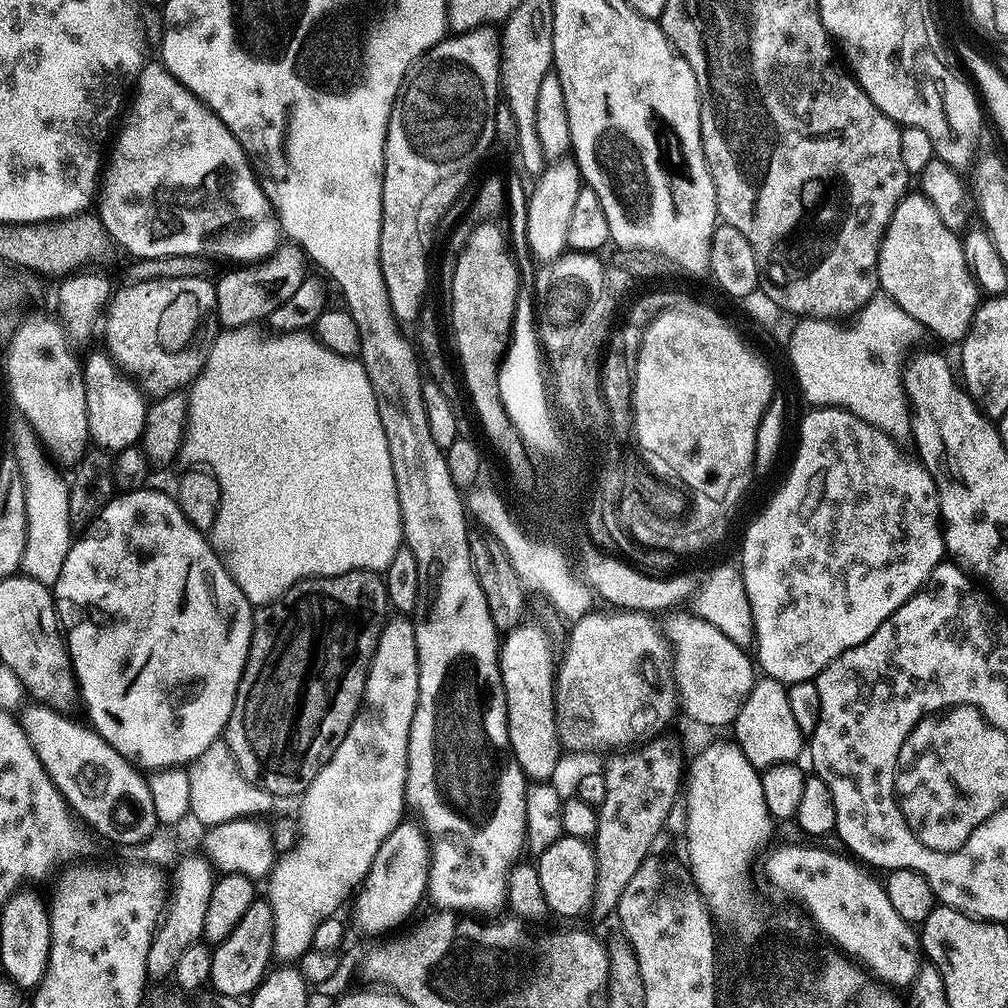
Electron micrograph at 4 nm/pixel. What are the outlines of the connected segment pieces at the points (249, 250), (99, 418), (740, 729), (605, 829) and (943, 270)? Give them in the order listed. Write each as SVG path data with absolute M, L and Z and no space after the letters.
M155 62L145 63L140 69L136 84L136 97L132 100L132 109L123 117L122 123L119 125L118 131L115 133L114 139L110 144L110 151L107 153L106 159L102 164L102 175L98 180L98 215L104 228L107 230L109 237L117 245L122 244L129 252L130 257L139 259L162 258L163 256L172 255L201 255L213 252L216 256L225 256L228 260L236 260L232 262L255 262L264 259L269 253L276 248L277 244L282 240L282 229L277 221L276 214L272 210L272 203L266 198L266 194L260 189L260 183L256 181L256 173L253 172L251 164L248 162L248 155L244 153L244 147L238 142L238 138L234 138L234 134L227 126L220 121L195 95L186 85L178 82L178 78L174 78L168 73L163 63Z
M107 351L92 352L88 356L88 361L83 361L84 385L86 386L86 414L88 415L88 434L91 443L97 449L101 449L109 454L121 452L123 448L130 448L139 445L140 436L144 433L144 423L148 413L146 397L119 368L116 367Z
M760 678L753 683L748 697L738 710L734 721L735 728L734 742L758 770L768 768L772 764L799 761L800 751L803 748L805 751L806 748L806 736L800 732L798 723L794 722L788 689L777 680Z
M660 734L639 746L629 747L627 750L617 751L608 760L608 765L602 768L606 782L606 802L597 811L596 834L594 837L594 851L596 854L596 882L592 892L590 908L593 916L604 920L612 916L621 900L622 891L626 883L634 876L638 866L651 853L651 848L660 830L667 825L669 812L677 807L676 795L681 795L682 781L686 776L686 756L680 749L680 744L669 734Z
M905 194L898 202L880 244L878 274L883 295L895 300L896 304L919 321L923 329L929 328L942 340L963 341L970 330L976 309L982 303L982 293L976 286L972 271L968 269L961 237L944 225L938 218L938 210L934 210L934 206L930 206L924 196Z

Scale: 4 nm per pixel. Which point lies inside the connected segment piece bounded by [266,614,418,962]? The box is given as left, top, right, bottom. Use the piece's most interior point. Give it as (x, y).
(356, 800)

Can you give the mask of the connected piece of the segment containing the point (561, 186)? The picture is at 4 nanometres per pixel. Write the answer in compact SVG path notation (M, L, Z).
M575 159L556 160L547 165L539 176L535 177L532 197L528 200L528 234L529 249L537 261L547 262L563 256L566 242L566 226L570 224L570 213L578 199L578 190L582 186L580 167Z

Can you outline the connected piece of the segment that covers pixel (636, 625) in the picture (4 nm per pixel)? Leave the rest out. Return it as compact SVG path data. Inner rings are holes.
M618 610L614 614L598 616L592 612L571 625L568 650L554 680L558 689L556 730L567 751L568 748L572 752L592 752L595 748L620 750L647 741L663 733L672 715L678 712L676 680L672 676L672 661L665 658L666 644L661 629L652 622L651 615L643 612Z

